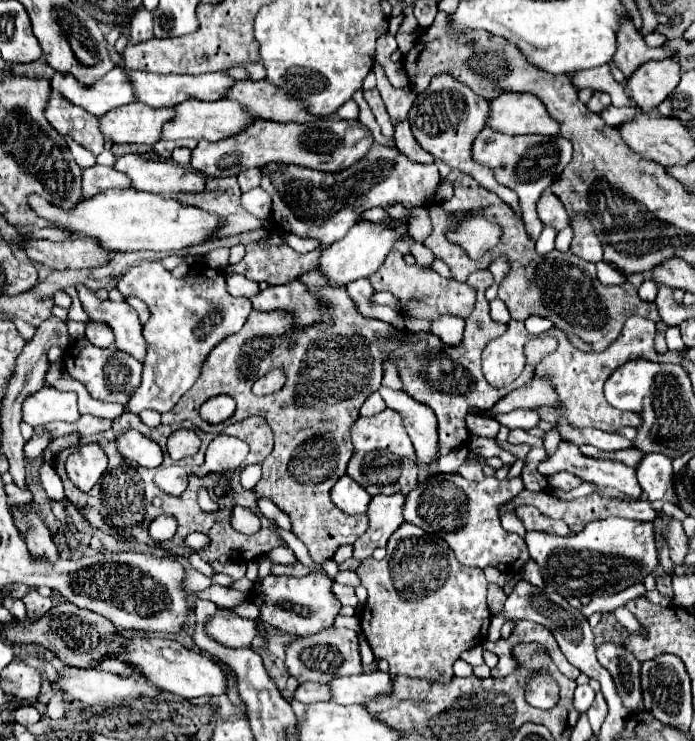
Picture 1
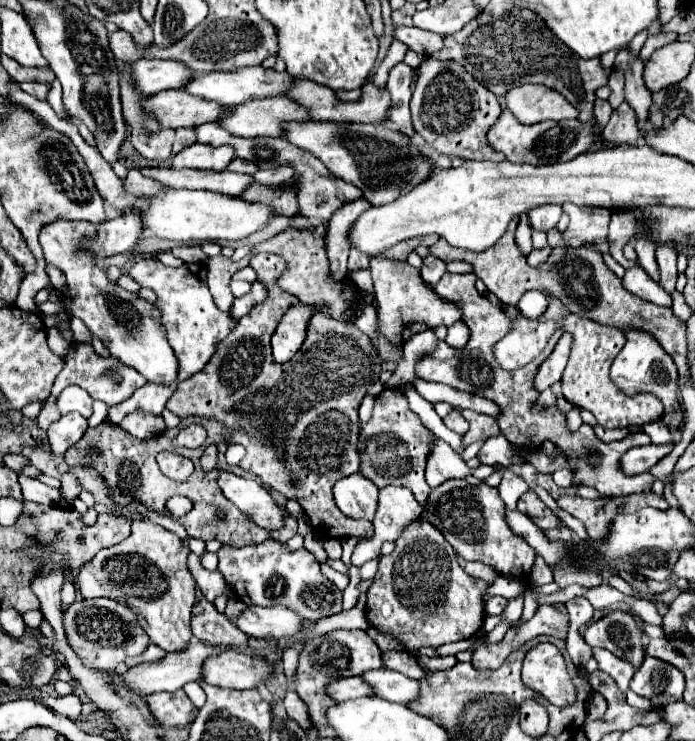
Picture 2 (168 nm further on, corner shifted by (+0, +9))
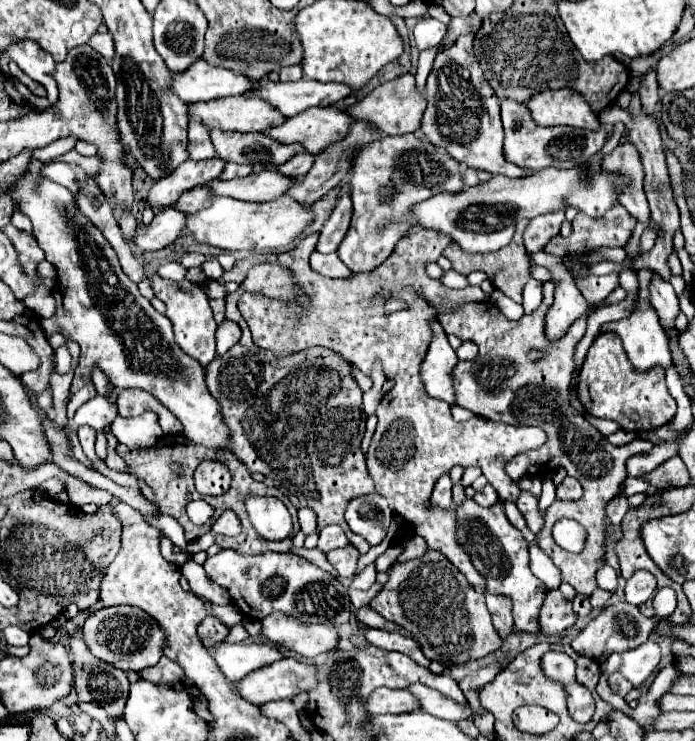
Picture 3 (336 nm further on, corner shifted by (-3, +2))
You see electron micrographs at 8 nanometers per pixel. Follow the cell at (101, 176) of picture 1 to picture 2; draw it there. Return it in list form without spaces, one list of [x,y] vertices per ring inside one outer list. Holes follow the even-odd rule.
[[[130,170],[128,172],[128,180],[124,182],[124,188],[134,196],[142,196],[142,194],[144,196],[156,196],[160,190],[166,190],[166,186],[158,184],[152,178],[142,176],[138,170]]]

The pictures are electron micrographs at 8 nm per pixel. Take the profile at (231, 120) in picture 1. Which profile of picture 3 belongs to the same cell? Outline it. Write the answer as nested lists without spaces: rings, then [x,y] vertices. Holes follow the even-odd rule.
[[[309,107],[301,111],[301,115],[287,117],[281,127],[269,127],[269,131],[261,131],[279,143],[299,143],[311,155],[317,155],[327,145],[341,141],[353,119],[341,111],[339,107]]]

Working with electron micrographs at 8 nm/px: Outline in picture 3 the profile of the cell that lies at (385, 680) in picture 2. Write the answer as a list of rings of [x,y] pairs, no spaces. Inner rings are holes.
[[[413,683],[413,687],[407,687],[407,691],[413,691],[415,699],[419,699],[419,709],[429,715],[435,715],[435,717],[447,719],[447,721],[473,719],[471,707],[461,707],[455,701],[451,701],[449,697],[445,697],[443,693],[425,687],[423,683]]]

